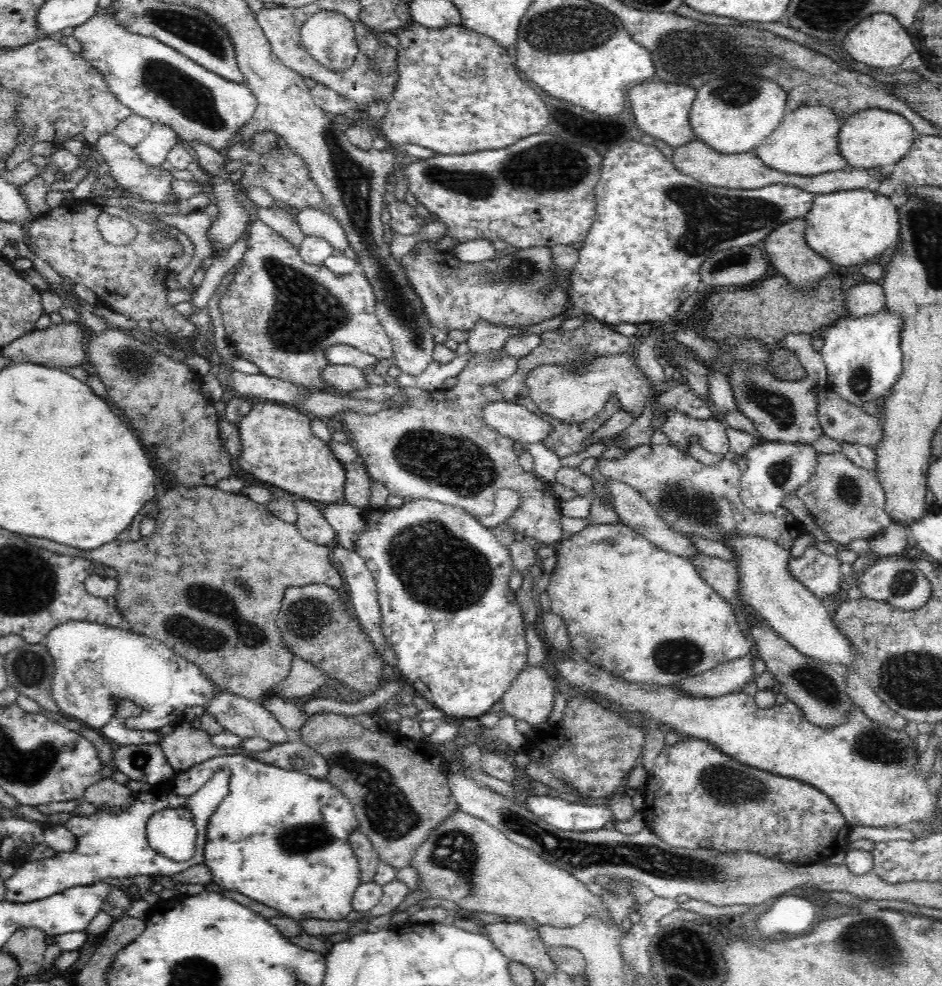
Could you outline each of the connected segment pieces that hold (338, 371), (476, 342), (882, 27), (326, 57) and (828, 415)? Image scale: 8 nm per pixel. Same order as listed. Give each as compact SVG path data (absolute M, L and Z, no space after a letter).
M332 364L321 370L321 379L335 393L345 393L366 388L376 378L364 374L361 368L352 365Z
M478 320L476 326L469 331L469 350L476 353L500 351L506 340L516 336L520 330L518 326L492 326L488 322Z
M876 13L862 19L841 41L846 53L857 62L870 67L894 68L915 52L912 39L908 29L892 13Z
M333 10L312 14L302 25L301 39L312 58L333 72L348 70L358 56L359 47L353 22L346 15Z
M820 390L817 401L817 417L822 430L838 444L863 444L874 449L882 442L884 431L876 415L846 402L832 390Z

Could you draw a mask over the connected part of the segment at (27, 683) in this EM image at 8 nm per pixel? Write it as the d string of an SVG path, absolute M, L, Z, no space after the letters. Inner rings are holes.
M43 642L24 643L5 656L8 686L36 700L46 711L62 714L52 697L54 658Z

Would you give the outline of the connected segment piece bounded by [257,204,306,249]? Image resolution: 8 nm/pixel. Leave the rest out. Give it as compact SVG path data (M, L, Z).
M275 204L270 208L257 208L258 218L274 232L282 235L294 248L300 248L305 234L297 219L292 219L291 210Z

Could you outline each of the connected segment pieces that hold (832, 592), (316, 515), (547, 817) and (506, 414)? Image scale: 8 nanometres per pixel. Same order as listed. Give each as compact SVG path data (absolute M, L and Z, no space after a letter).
M816 545L808 547L800 558L792 558L789 571L794 579L800 581L826 605L840 594L845 579L840 572L841 561L837 556L822 554Z
M296 500L294 506L297 510L295 526L306 541L320 546L337 544L336 531L312 501Z
M529 795L526 801L527 808L534 816L566 831L585 833L592 829L602 829L614 817L606 805L582 806L562 798L551 798L550 795Z
M488 401L481 417L492 430L522 444L542 442L555 429L526 407L508 401Z

